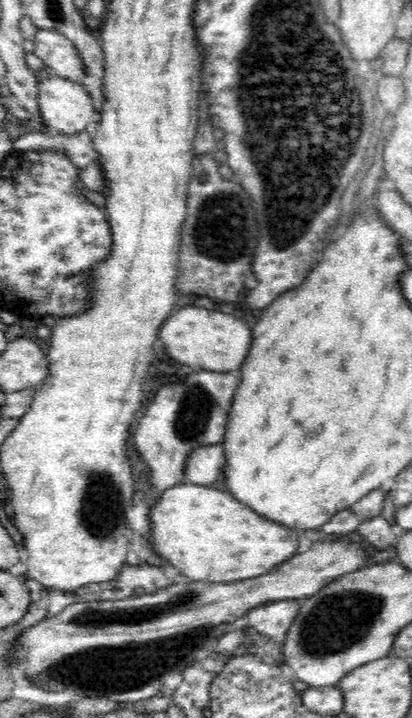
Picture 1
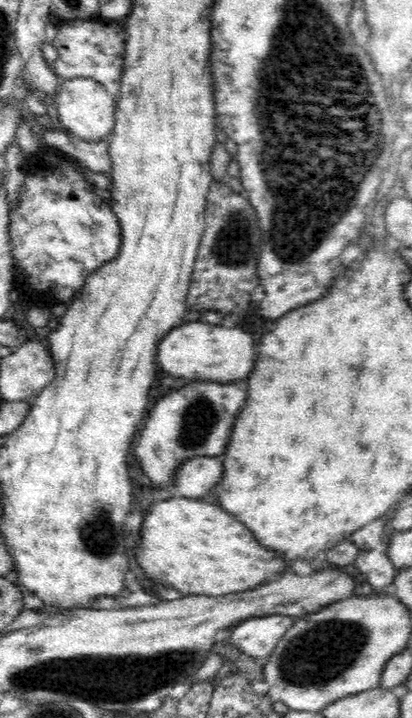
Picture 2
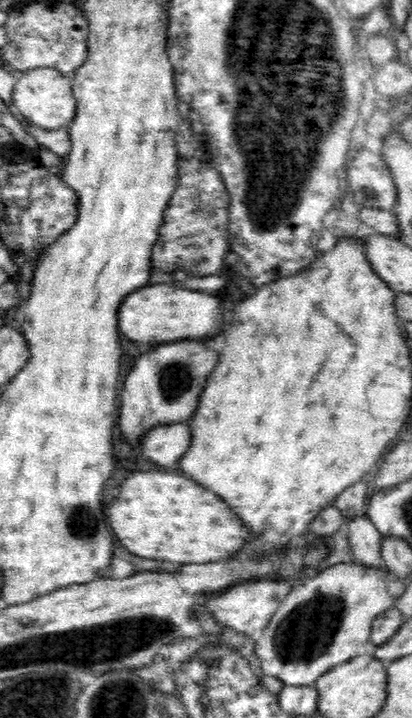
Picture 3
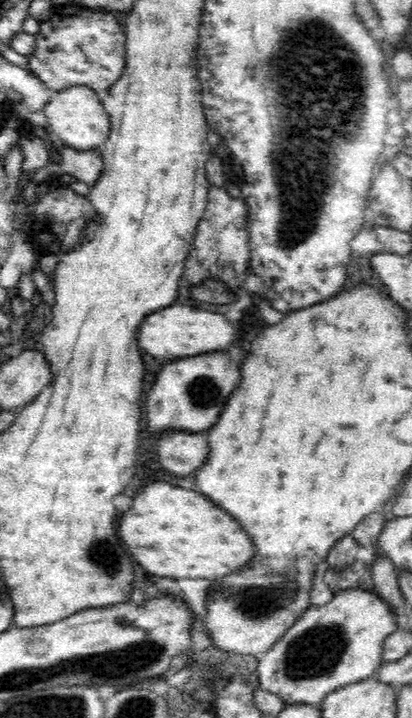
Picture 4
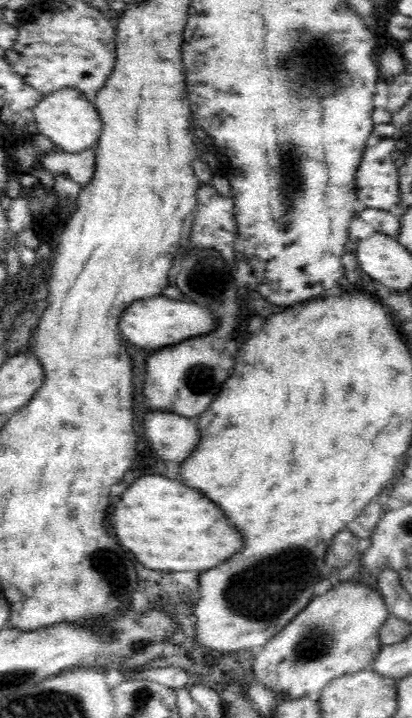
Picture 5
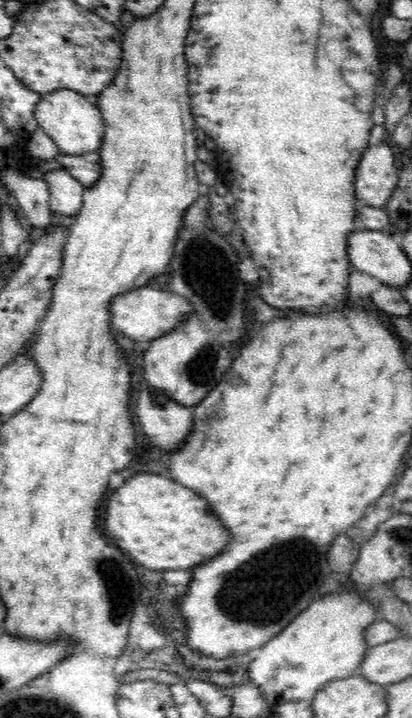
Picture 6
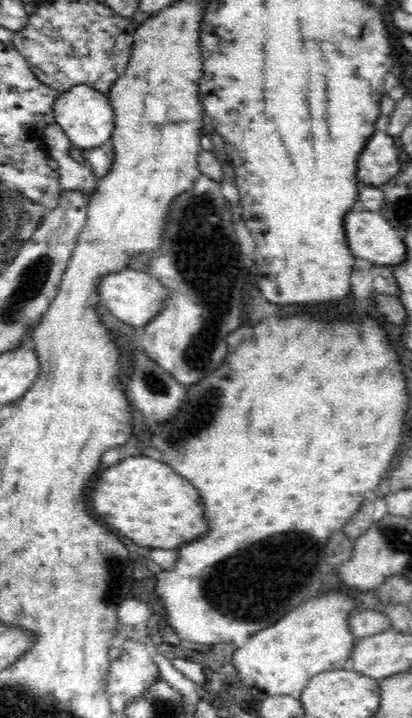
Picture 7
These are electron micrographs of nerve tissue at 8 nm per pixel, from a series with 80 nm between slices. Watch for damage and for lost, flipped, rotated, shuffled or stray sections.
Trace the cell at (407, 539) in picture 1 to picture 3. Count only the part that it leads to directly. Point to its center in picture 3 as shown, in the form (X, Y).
(399, 558)

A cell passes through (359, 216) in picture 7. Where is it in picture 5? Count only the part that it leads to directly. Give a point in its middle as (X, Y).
(383, 258)

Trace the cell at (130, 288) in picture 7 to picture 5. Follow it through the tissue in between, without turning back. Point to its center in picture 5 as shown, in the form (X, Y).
(156, 322)

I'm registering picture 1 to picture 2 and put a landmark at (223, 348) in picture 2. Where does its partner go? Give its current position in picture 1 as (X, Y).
(216, 332)

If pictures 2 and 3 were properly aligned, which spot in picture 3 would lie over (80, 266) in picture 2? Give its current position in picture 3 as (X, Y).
(48, 242)

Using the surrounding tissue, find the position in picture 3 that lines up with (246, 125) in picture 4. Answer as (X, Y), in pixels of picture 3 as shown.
(214, 99)

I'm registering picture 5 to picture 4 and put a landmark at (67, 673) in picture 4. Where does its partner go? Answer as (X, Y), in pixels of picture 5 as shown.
(69, 670)

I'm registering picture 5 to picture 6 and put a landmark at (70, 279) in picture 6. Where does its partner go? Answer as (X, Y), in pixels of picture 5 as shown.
(71, 280)

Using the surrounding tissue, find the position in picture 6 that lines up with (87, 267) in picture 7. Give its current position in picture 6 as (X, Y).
(83, 282)

